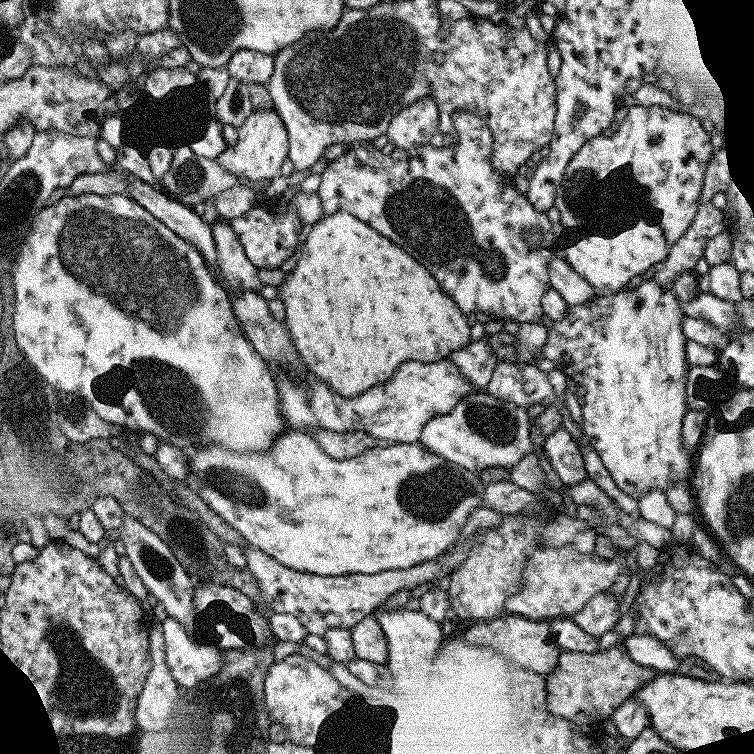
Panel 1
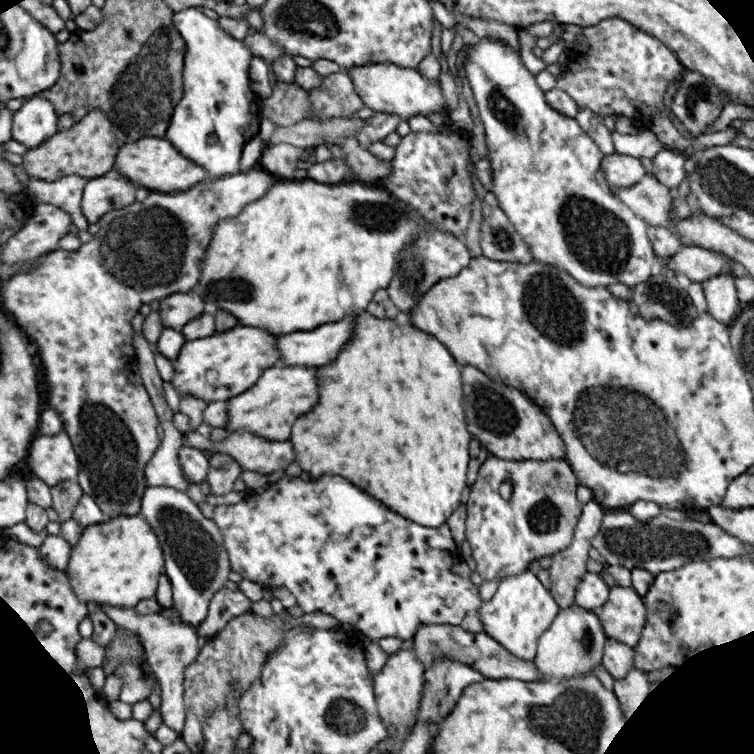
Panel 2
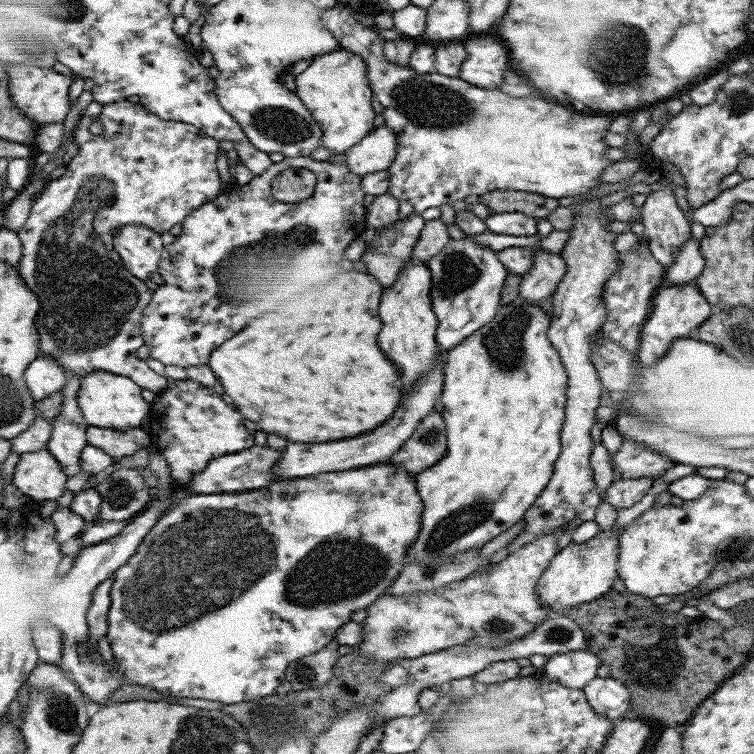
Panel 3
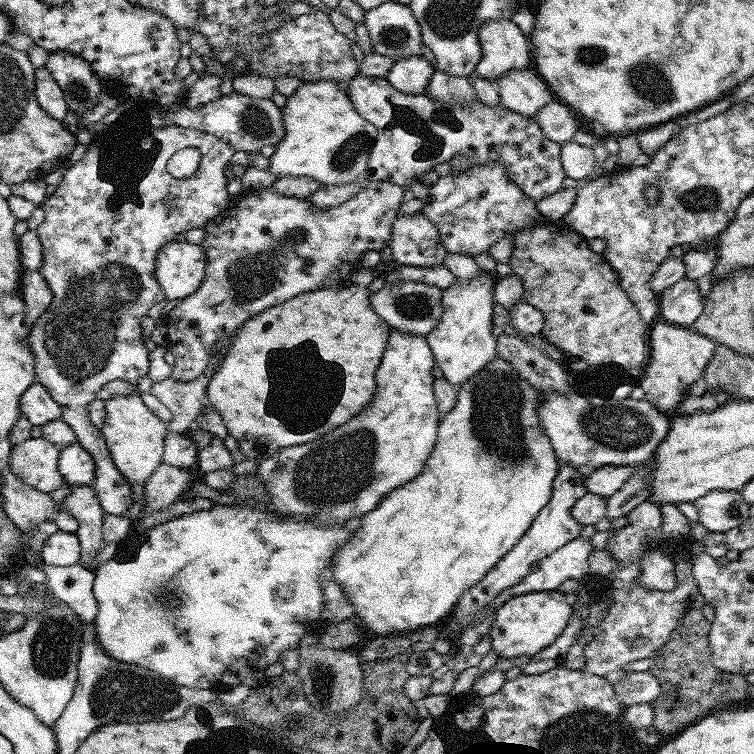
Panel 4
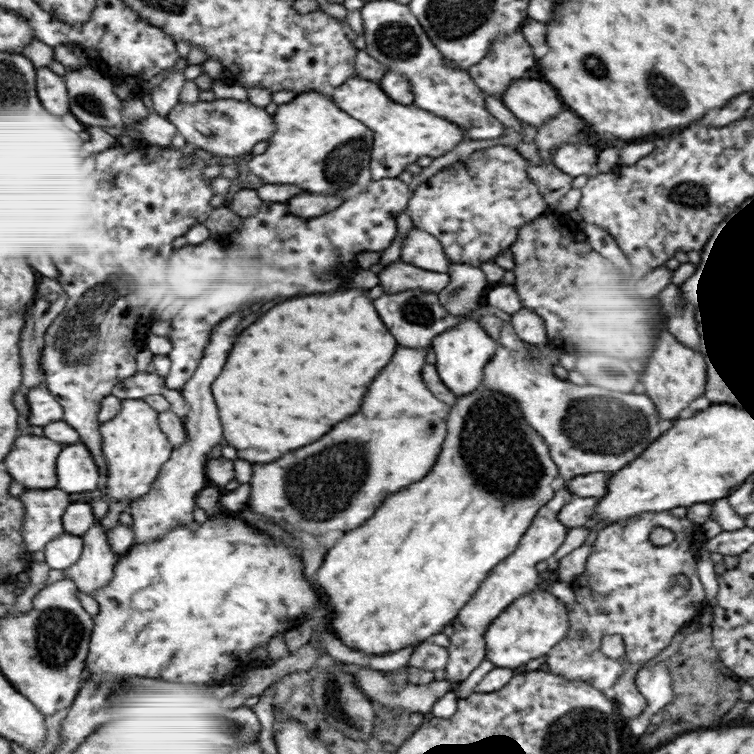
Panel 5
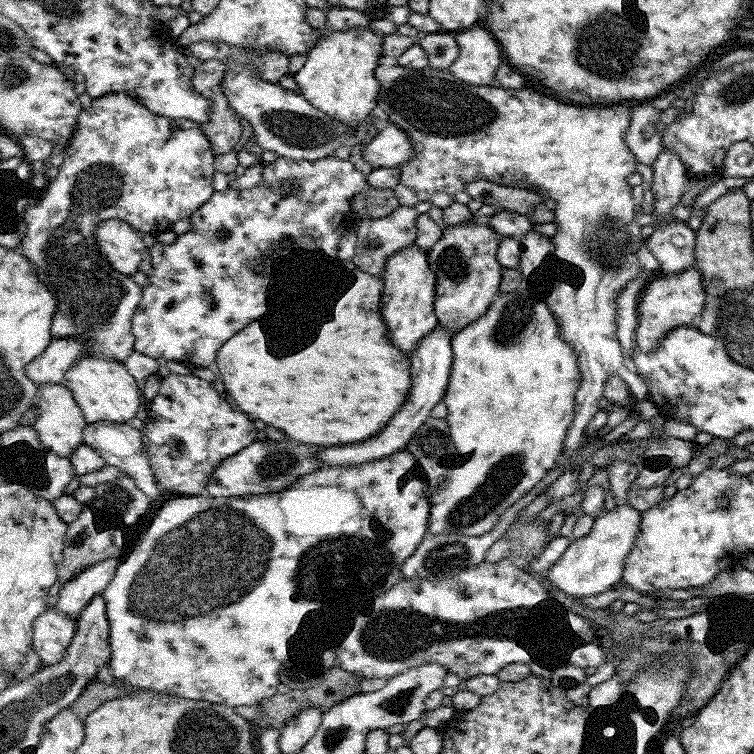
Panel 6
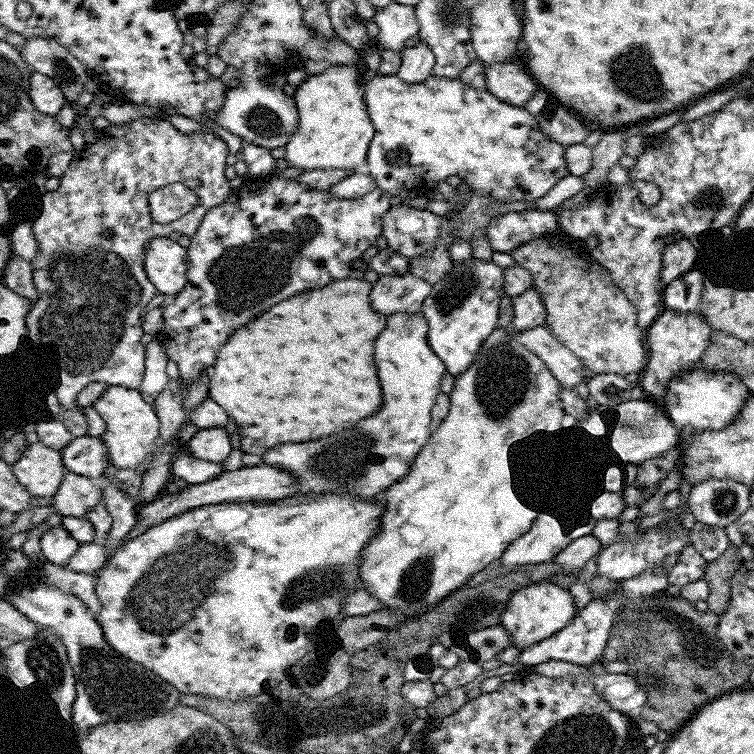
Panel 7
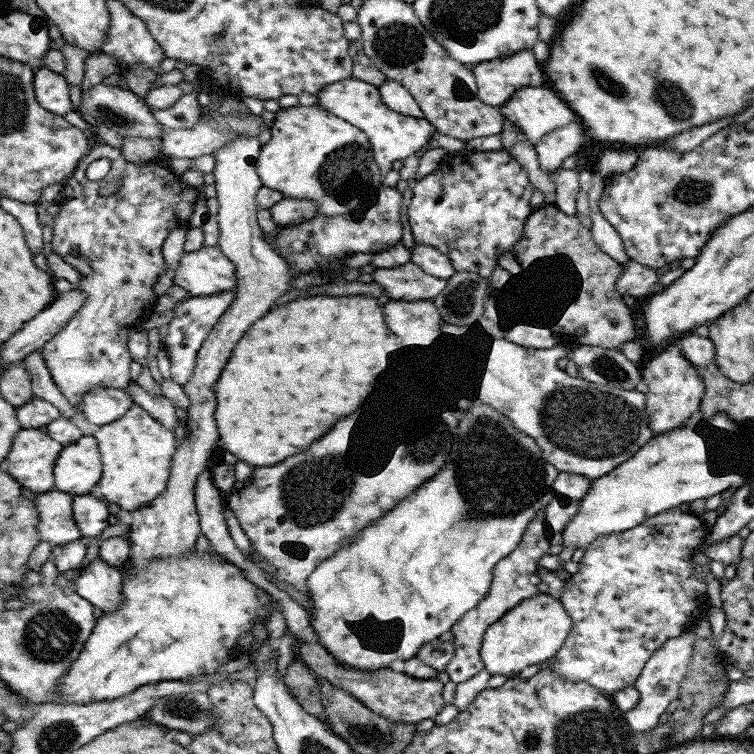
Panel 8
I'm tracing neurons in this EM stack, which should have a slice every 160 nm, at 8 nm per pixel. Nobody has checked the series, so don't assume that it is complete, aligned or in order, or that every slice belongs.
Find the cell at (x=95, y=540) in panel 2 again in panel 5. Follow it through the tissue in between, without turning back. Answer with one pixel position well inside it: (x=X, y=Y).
(x=316, y=145)

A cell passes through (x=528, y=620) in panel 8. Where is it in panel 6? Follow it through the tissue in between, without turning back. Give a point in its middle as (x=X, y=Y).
(x=593, y=564)

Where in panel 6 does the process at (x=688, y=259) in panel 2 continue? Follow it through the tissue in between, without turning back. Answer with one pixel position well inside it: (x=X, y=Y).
(x=295, y=736)

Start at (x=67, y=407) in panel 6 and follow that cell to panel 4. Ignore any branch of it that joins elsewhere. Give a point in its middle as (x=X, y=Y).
(x=82, y=502)

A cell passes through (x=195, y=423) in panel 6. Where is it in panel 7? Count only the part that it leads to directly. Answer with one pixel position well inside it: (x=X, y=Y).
(x=215, y=445)

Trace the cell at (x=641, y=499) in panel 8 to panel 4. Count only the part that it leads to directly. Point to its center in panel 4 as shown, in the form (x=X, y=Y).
(x=726, y=449)

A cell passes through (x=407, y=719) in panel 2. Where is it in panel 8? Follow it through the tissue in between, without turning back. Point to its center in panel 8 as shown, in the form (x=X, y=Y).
(x=208, y=272)

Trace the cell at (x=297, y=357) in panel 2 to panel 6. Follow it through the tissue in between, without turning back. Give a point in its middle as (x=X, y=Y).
(x=432, y=366)

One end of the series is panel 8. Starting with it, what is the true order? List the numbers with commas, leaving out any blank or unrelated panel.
8, 5, 4, 7, 1, 3, 6, 2

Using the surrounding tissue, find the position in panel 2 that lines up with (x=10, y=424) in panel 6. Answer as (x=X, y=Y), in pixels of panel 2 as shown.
(x=602, y=671)

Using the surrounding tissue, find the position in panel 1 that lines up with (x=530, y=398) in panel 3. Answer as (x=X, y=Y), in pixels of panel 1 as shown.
(x=409, y=528)

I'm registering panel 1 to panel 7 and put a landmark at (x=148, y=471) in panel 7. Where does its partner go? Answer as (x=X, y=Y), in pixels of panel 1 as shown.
(x=212, y=193)

